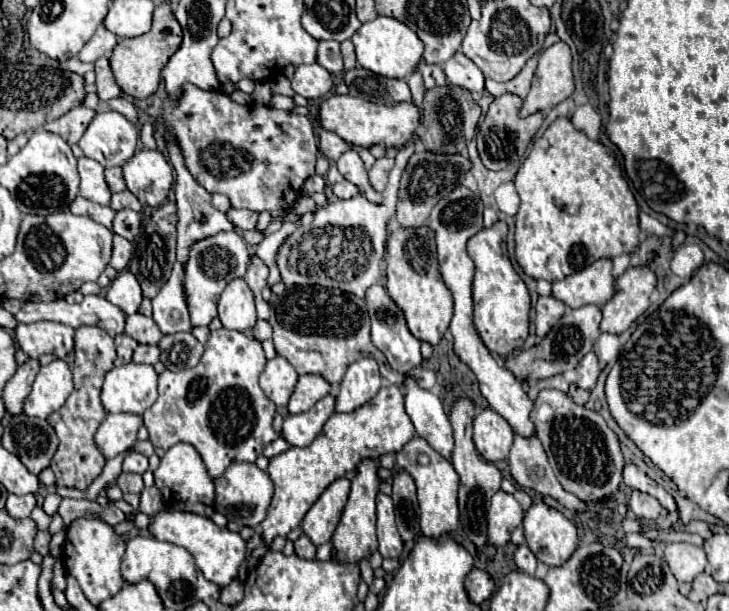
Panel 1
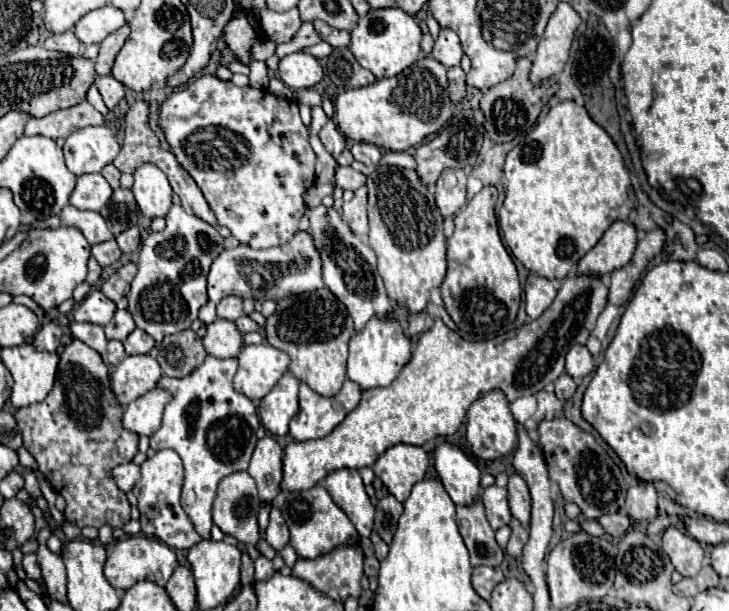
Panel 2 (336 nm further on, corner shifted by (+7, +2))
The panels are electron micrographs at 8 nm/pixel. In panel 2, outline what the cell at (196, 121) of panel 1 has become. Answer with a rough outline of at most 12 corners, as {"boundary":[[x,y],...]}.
{"boundary":[[200,76],[160,126],[218,226],[290,242],[316,154],[296,100]]}

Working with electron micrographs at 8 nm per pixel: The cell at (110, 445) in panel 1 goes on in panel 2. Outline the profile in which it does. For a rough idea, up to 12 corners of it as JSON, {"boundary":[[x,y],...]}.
{"boundary":[[160,386],[130,402],[124,428],[154,434],[172,400]]}

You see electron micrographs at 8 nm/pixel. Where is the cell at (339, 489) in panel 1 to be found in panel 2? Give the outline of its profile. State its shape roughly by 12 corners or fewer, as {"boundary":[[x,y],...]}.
{"boundary":[[322,484],[286,492],[298,558],[356,544],[354,524]]}

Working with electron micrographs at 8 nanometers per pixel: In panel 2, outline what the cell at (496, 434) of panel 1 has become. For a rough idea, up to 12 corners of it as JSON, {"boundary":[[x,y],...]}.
{"boundary":[[500,390],[468,408],[474,456],[494,460],[518,444],[518,422]]}

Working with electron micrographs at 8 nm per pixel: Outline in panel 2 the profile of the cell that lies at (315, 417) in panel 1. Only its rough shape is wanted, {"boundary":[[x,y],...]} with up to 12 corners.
{"boundary":[[346,380],[332,398],[300,382],[300,410],[290,422],[298,442],[328,436],[360,404]]}

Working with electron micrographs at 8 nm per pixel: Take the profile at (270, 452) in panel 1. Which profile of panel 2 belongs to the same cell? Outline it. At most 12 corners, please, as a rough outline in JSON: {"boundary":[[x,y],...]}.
{"boundary":[[274,438],[258,440],[246,472],[260,502],[280,492],[282,448]]}

